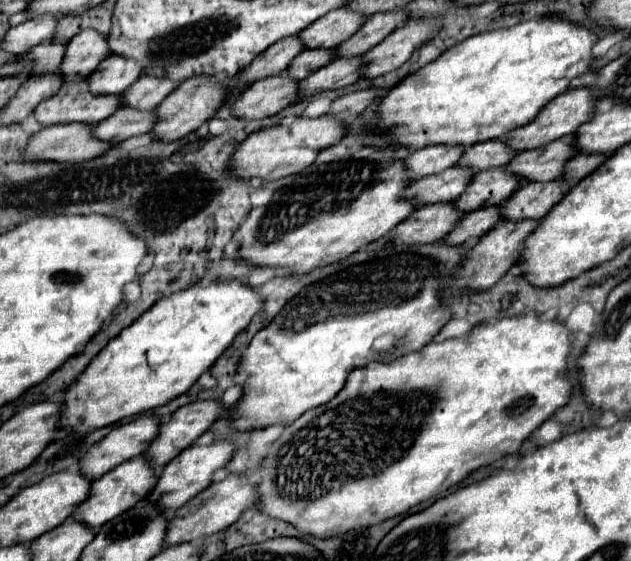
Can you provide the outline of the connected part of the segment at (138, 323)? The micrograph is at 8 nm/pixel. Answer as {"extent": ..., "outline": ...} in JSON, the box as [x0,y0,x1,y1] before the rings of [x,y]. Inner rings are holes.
{"extent":[58,280,260,434],"outline":[[[208,280],[202,286],[192,286],[158,300],[114,336],[66,388],[58,428],[86,434],[168,404],[188,392],[188,388],[210,370],[216,358],[258,312],[260,296],[254,288],[238,280]]]}

